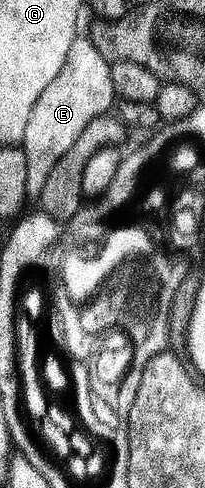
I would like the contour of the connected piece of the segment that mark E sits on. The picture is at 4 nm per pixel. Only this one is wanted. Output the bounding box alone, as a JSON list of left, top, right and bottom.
[21,40,113,194]

